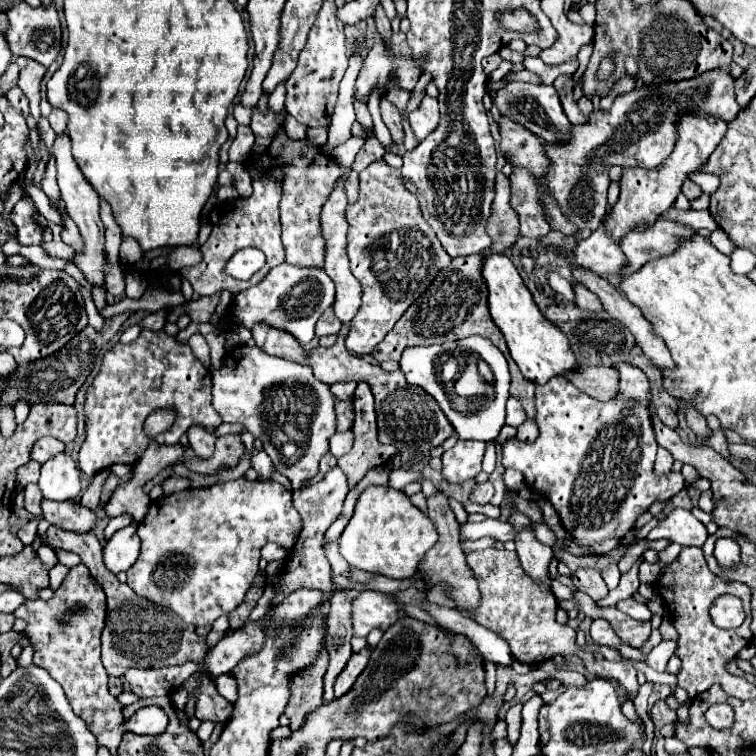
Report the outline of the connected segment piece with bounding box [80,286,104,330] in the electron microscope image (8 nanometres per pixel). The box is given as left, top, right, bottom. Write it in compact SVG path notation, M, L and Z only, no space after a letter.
M80 286L80 293L84 297L84 308L88 316L89 325L93 326L96 330L101 330L104 323L104 318L99 314L93 301L92 293Z

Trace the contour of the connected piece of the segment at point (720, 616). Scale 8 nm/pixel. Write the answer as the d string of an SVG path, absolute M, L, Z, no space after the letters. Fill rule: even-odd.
M720 595L718 599L714 599L710 607L710 615L712 615L712 621L722 629L740 627L744 621L742 601L734 595Z

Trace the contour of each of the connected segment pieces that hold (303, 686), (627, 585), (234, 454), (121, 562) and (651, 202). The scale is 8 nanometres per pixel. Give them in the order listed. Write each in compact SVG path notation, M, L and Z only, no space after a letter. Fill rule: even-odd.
M324 623L324 639L322 649L316 657L316 661L300 671L296 671L290 681L290 699L284 709L284 715L290 719L290 729L294 731L304 721L304 715L308 711L314 711L316 705L322 703L322 677L328 667L328 649L326 649L326 623Z
M641 555L632 568L627 573L621 575L620 585L618 585L616 589L612 589L610 595L608 595L606 599L600 599L598 605L616 605L618 601L628 599L634 591L638 591L640 585L638 579L638 567L642 561L644 561L644 557ZM630 579L634 579L634 581L630 581Z
M224 435L216 439L216 451L212 459L200 459L190 457L184 461L184 465L194 473L218 473L220 469L232 469L240 463L242 455L246 453L246 447L240 439L240 435Z
M130 523L116 531L104 547L104 565L114 571L128 571L140 553L140 537L136 533L138 523Z
M680 113L680 119L676 123L676 147L670 153L670 157L656 169L640 169L640 167L622 167L622 179L620 179L620 199L610 211L610 219L606 223L608 233L612 239L620 241L624 233L628 233L638 223L652 225L656 217L670 209L682 189L682 183L686 181L690 171L700 171L700 167L706 163L710 153L716 149L716 145L722 141L724 133L728 129L728 123L714 115L700 115L700 113Z

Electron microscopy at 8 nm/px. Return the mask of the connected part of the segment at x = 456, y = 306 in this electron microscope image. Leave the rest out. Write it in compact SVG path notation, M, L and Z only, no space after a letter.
M468 255L468 257L452 259L452 263L444 271L440 271L432 287L428 287L428 291L420 295L420 299L416 299L412 307L408 307L408 311L398 319L394 329L386 335L386 339L380 341L380 345L372 351L372 357L378 363L388 361L388 359L398 361L402 351L412 345L432 345L432 343L442 343L442 341L458 341L470 335L482 335L490 339L506 355L506 361L510 365L510 375L512 375L510 395L522 401L528 417L534 417L534 411L536 411L534 409L534 387L536 385L524 379L524 375L520 375L520 369L510 357L510 351L504 343L504 337L500 335L500 329L492 323L488 315L488 303L486 303L488 293L484 291L484 279L480 279L480 259L482 255Z

